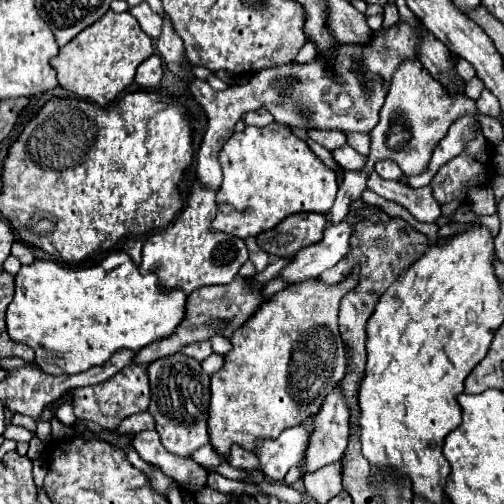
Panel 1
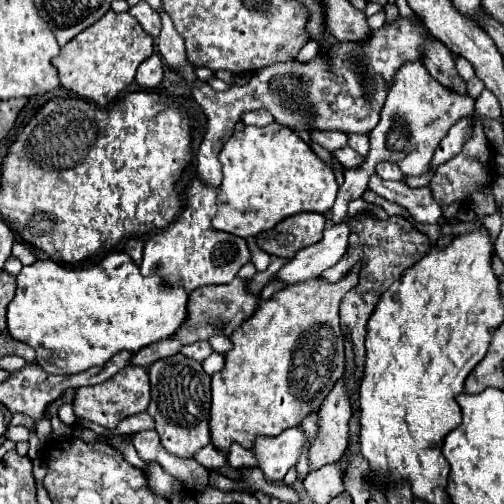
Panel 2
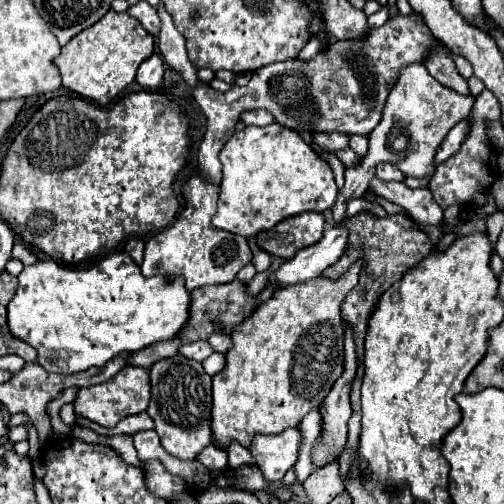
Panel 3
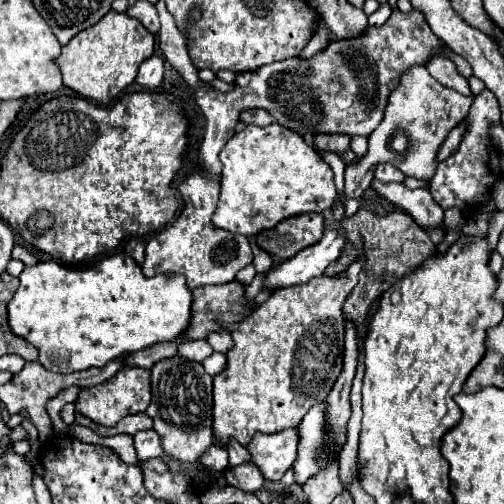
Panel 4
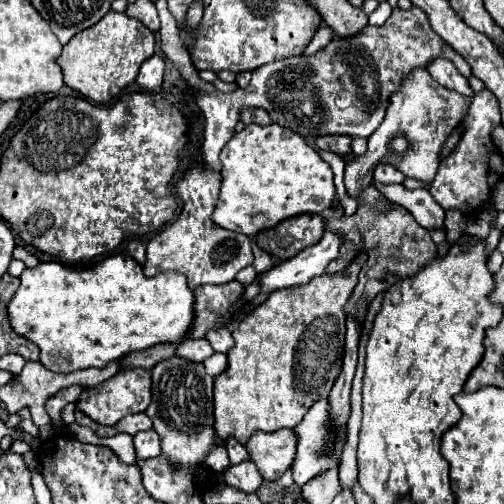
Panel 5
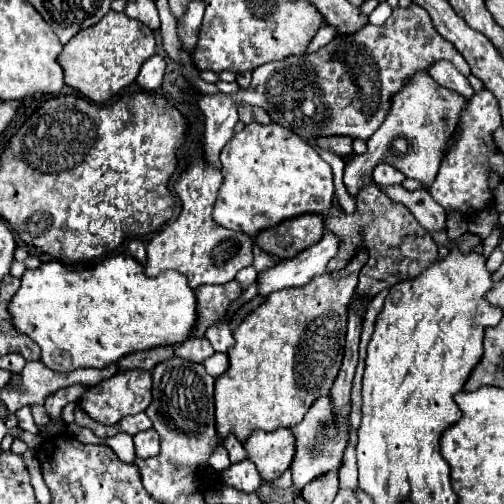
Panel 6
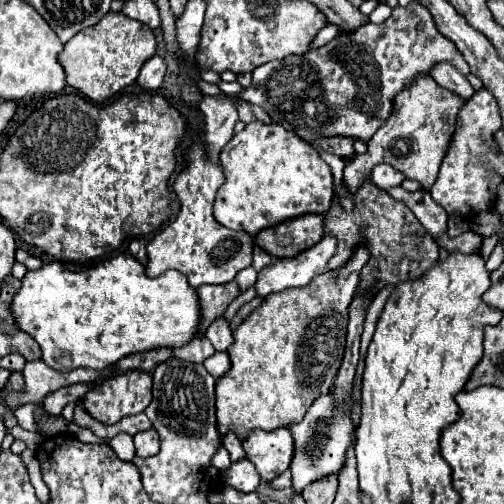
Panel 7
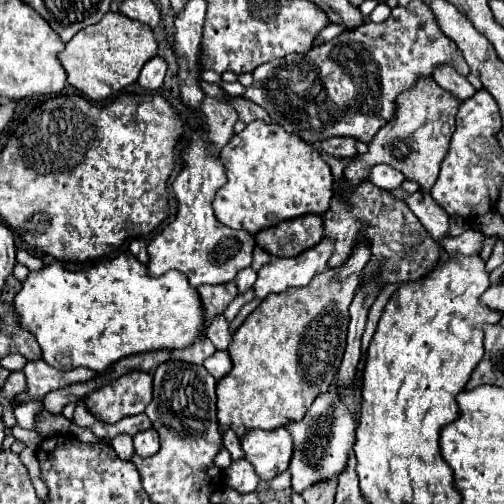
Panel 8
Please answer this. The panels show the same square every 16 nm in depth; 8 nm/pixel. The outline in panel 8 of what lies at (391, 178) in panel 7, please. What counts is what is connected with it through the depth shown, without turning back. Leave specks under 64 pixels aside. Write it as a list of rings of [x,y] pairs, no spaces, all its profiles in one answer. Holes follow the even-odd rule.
[[[376,164],[368,170],[368,178],[370,182],[374,182],[376,186],[384,188],[384,190],[396,190],[400,188],[400,184],[404,182],[404,174],[394,170],[388,164]]]

